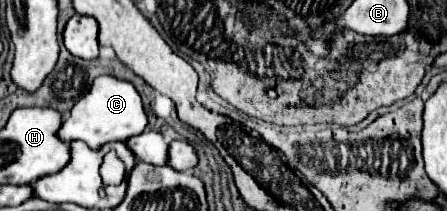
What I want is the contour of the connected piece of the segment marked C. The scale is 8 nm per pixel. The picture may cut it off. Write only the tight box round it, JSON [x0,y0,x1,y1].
[59,75,147,149]

